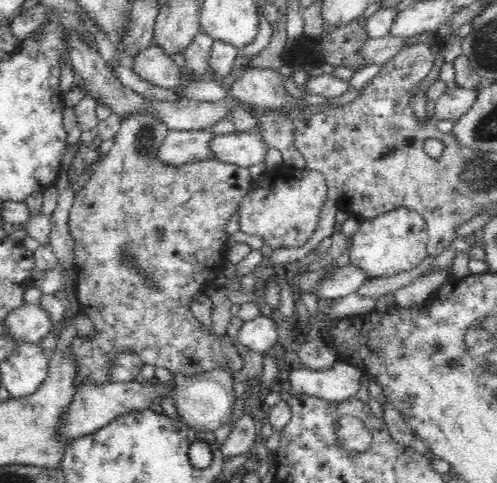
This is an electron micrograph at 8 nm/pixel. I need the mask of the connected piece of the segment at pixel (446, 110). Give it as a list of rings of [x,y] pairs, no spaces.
[[[447,88],[435,102],[435,115],[439,121],[458,122],[471,112],[479,98],[479,88]]]

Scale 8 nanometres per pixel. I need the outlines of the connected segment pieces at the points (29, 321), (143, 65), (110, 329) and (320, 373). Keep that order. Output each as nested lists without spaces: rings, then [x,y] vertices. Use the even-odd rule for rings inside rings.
[[[26,303],[6,318],[8,331],[25,342],[39,345],[50,332],[56,332],[54,319],[38,304]]]
[[[158,44],[148,47],[132,59],[132,71],[142,81],[147,81],[155,87],[167,88],[178,97],[184,92],[184,88],[188,88],[190,82],[215,80],[210,70],[199,76],[193,74],[189,68],[180,68]]]
[[[135,115],[121,123],[121,130],[114,138],[114,146],[106,153],[102,162],[89,178],[85,186],[75,195],[75,202],[69,214],[69,231],[73,236],[73,266],[76,270],[75,298],[79,304],[80,312],[88,312],[88,317],[94,321],[98,328],[98,335],[93,340],[76,337],[69,345],[69,356],[73,358],[75,373],[73,374],[73,385],[75,388],[84,386],[86,382],[93,382],[98,386],[114,382],[112,379],[112,368],[116,366],[116,360],[124,352],[133,352],[135,356],[142,359],[148,366],[167,368],[172,374],[187,376],[211,371],[220,365],[230,363],[232,371],[239,372],[243,368],[244,361],[239,355],[236,346],[228,336],[212,337],[203,329],[202,323],[191,311],[192,302],[196,296],[204,294],[204,288],[218,276],[224,273],[224,266],[228,264],[228,232],[226,226],[232,220],[232,216],[238,212],[242,200],[250,190],[250,170],[222,160],[200,160],[200,162],[188,162],[188,164],[176,166],[165,164],[158,159],[160,146],[167,138],[168,129],[156,119]]]
[[[347,362],[334,363],[326,369],[292,369],[289,379],[292,394],[304,394],[340,404],[358,396],[361,370]]]

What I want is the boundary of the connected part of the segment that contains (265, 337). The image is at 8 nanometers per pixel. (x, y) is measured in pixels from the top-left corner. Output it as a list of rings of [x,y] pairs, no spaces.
[[[263,316],[242,322],[240,343],[262,355],[268,354],[281,340],[279,320],[275,316]]]

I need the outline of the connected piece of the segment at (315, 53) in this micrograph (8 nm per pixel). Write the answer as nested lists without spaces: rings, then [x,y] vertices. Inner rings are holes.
[[[362,15],[347,25],[325,26],[317,37],[302,35],[297,38],[297,42],[290,48],[290,52],[286,53],[286,65],[293,67],[299,64],[302,70],[305,65],[312,65],[312,73],[315,73],[317,67],[322,65],[345,66],[352,71],[360,70],[367,66],[367,56],[363,51],[366,42],[372,39],[368,35],[366,26],[368,26],[368,17]]]

